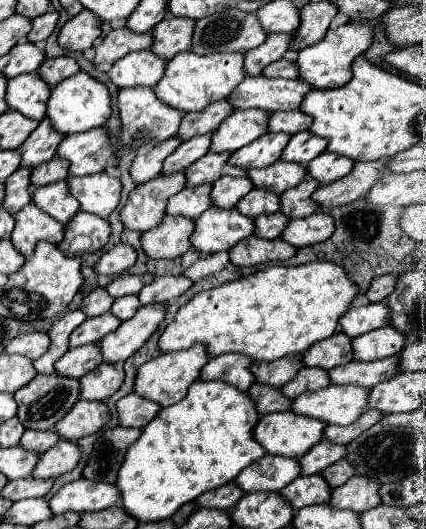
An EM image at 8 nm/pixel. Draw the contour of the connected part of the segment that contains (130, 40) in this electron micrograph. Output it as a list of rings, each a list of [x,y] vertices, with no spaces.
[[[121,26],[121,28],[111,30],[105,36],[103,44],[95,48],[93,62],[97,66],[109,66],[109,64],[117,62],[119,58],[123,58],[125,54],[129,54],[129,52],[151,48],[151,44],[153,44],[153,32],[137,34],[137,32],[129,30],[127,26]]]

